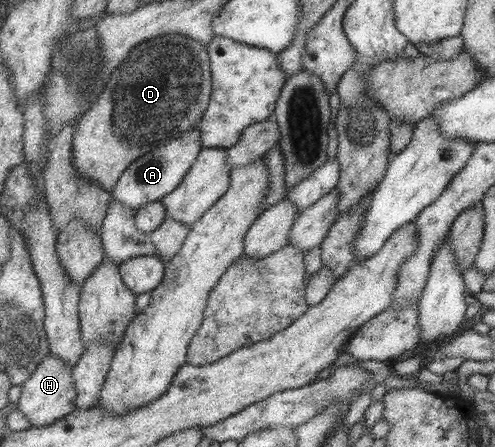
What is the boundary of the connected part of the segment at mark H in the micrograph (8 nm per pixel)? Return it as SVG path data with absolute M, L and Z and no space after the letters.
M48 353L36 369L21 383L21 394L16 402L16 409L32 423L34 427L50 425L56 419L68 415L75 409L76 391L72 381L72 365L64 363L62 359L56 359Z

